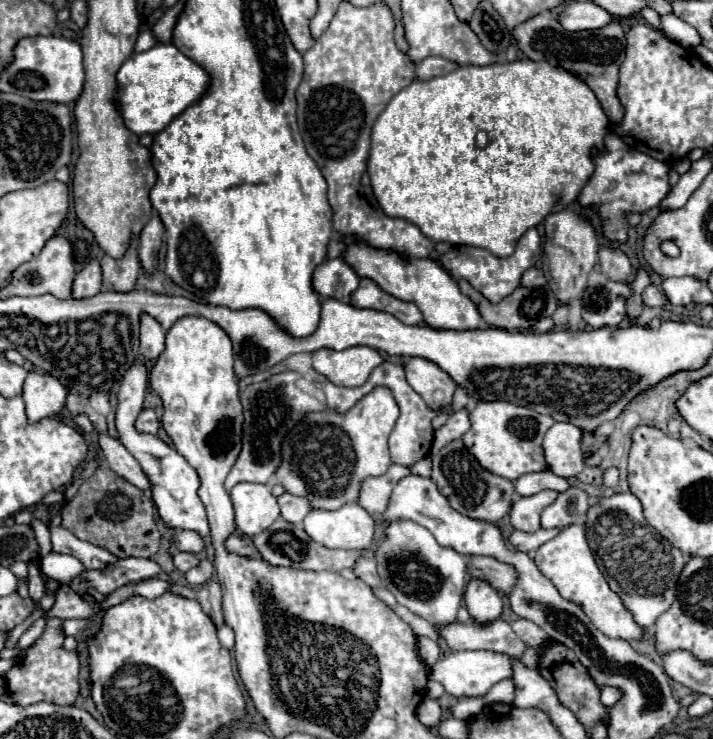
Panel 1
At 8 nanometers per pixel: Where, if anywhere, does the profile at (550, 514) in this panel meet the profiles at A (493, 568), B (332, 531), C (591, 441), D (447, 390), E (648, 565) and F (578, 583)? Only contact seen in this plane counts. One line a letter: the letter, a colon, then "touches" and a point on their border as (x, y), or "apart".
A: apart
B: apart
C: apart
D: apart
E: touches (586, 516)
F: touches (573, 523)

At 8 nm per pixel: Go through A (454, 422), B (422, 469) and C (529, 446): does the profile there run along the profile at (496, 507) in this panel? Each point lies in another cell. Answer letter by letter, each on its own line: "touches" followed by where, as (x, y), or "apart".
A: touches (445, 445)
B: touches (432, 466)
C: touches (481, 465)

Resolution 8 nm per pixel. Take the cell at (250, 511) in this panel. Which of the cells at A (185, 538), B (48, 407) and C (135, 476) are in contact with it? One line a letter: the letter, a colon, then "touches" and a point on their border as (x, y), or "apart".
A: apart
B: apart
C: apart

